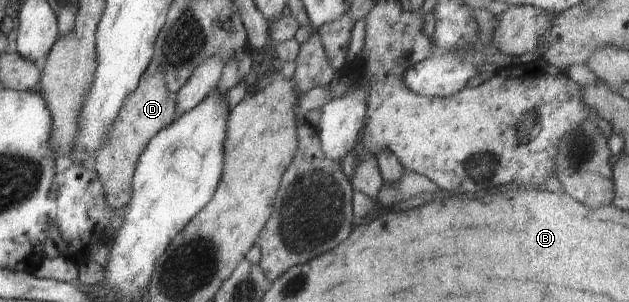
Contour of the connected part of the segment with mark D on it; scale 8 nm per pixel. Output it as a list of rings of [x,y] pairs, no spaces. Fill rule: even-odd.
[[[148,68],[138,81],[138,86],[125,98],[118,117],[107,133],[105,144],[94,155],[94,168],[102,184],[104,202],[115,213],[122,211],[132,196],[132,176],[136,162],[146,149],[148,142],[160,130],[177,120],[176,94],[167,89],[163,74],[156,68]]]

